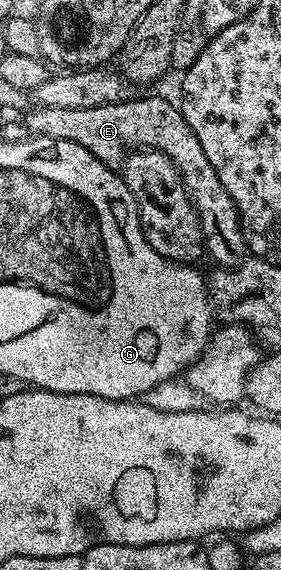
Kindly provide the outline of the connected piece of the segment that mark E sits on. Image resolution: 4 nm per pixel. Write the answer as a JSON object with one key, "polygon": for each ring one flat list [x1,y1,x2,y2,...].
{"polygon":[[136,98,133,102,128,101,111,102,94,108,50,108,39,105,29,109,22,121,29,135,77,142,99,162,113,168,123,167,129,152,141,148,161,150,178,168,180,179,184,181,184,187,188,189,188,195,196,207,207,257,212,257,216,264,224,268,241,265,249,257,250,251,244,239,240,213,230,192,222,188,222,180,218,172,214,172,214,164,210,164,202,144,198,144,194,128,186,124,179,105,175,101,167,102,164,98]]}

